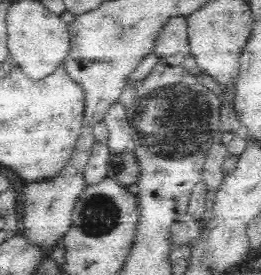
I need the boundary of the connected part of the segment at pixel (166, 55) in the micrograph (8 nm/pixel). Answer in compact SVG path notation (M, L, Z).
M183 17L170 18L160 31L154 45L153 55L159 63L168 66L182 65L189 55L187 43L187 20Z

